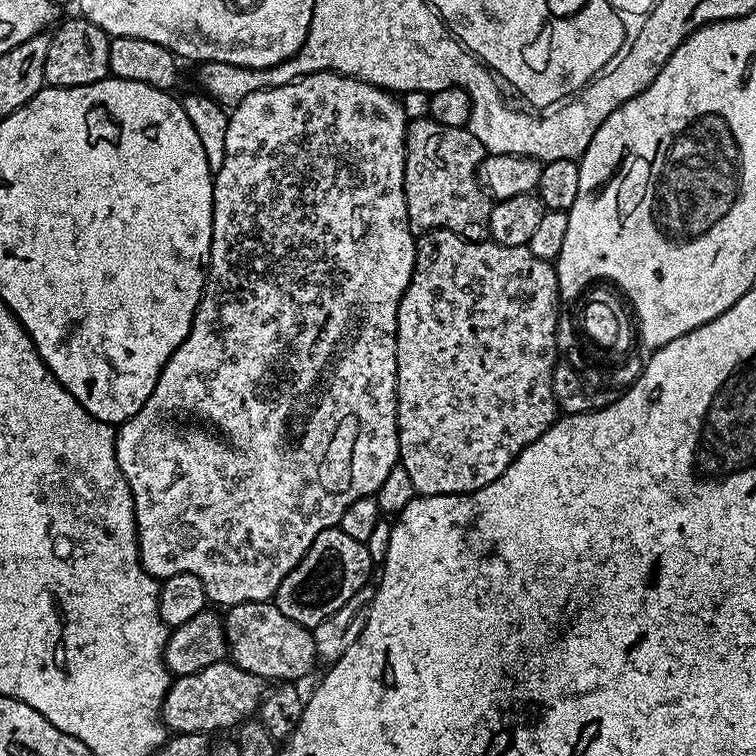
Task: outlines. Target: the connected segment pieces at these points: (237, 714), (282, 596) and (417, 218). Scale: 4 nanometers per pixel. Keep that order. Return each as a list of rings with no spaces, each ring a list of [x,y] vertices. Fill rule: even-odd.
[[[225,658],[206,666],[206,670],[198,670],[198,674],[175,677],[164,695],[162,719],[165,729],[176,734],[181,732],[215,734],[219,728],[232,730],[245,720],[255,717],[265,695],[265,681],[242,670],[237,664],[232,663],[231,659]]]
[[[340,527],[327,528],[314,538],[310,550],[286,574],[286,578],[278,586],[274,602],[286,618],[294,618],[294,622],[305,626],[321,624],[338,606],[346,606],[360,588],[369,583],[368,575],[374,568],[374,562],[368,553],[367,544],[350,538]]]
[[[427,118],[413,120],[408,125],[404,136],[404,197],[406,198],[406,214],[408,225],[413,233],[423,234],[437,228],[449,230],[465,230],[475,224],[487,225],[488,216],[492,213],[493,201],[486,189],[480,185],[480,163],[486,158],[482,142],[474,138],[467,128],[442,126],[442,122],[434,122]]]

